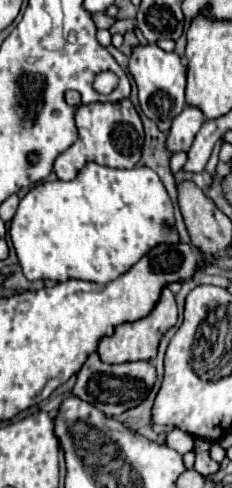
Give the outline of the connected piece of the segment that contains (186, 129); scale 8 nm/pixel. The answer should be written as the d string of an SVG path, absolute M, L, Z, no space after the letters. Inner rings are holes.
M185 106L185 110L173 120L171 124L171 130L167 134L167 142L165 142L165 148L171 152L171 154L177 154L177 152L187 152L197 136L197 132L201 130L205 122L205 116L197 110L197 108L191 108L191 106Z

